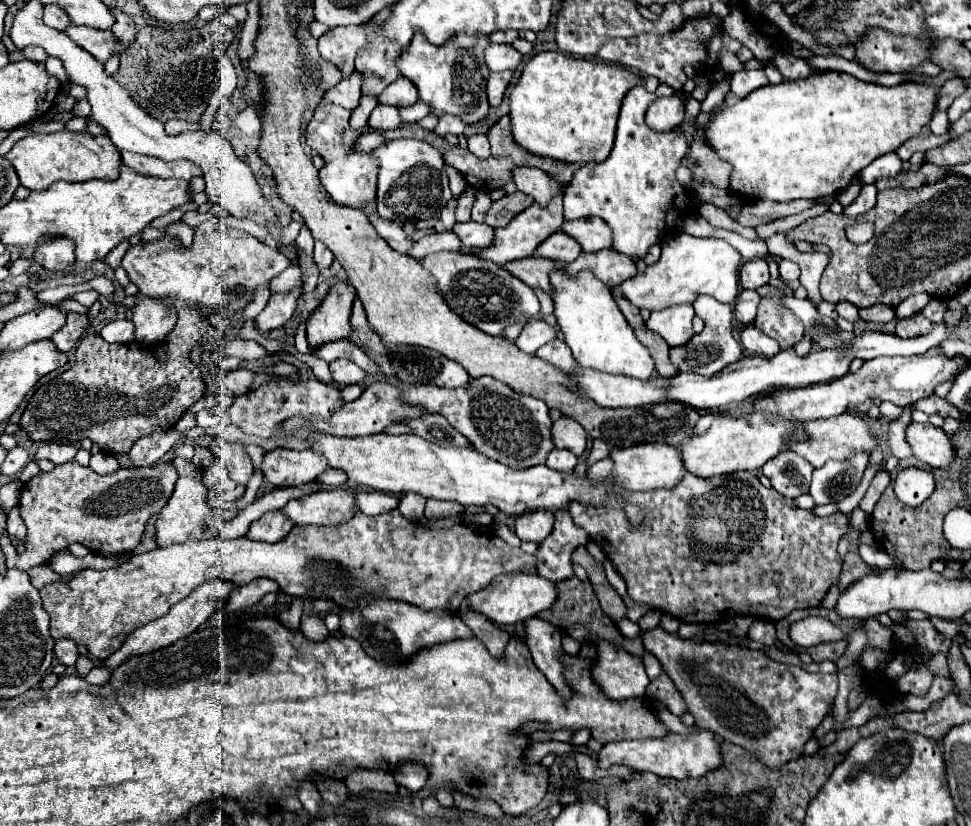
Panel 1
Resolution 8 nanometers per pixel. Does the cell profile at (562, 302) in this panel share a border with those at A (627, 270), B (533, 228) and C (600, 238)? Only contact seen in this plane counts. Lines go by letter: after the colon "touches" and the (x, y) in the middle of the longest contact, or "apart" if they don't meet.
A: touches (588, 271)
B: apart
C: apart

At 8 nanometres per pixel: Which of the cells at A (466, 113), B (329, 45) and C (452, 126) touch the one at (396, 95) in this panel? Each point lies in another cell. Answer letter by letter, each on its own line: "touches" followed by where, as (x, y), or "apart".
A: touches (413, 84)
B: apart
C: apart

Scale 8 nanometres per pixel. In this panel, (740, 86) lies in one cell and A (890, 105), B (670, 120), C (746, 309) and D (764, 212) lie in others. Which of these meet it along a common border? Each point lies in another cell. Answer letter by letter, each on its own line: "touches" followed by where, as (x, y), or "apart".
A: touches (750, 92)
B: apart
C: apart
D: apart

